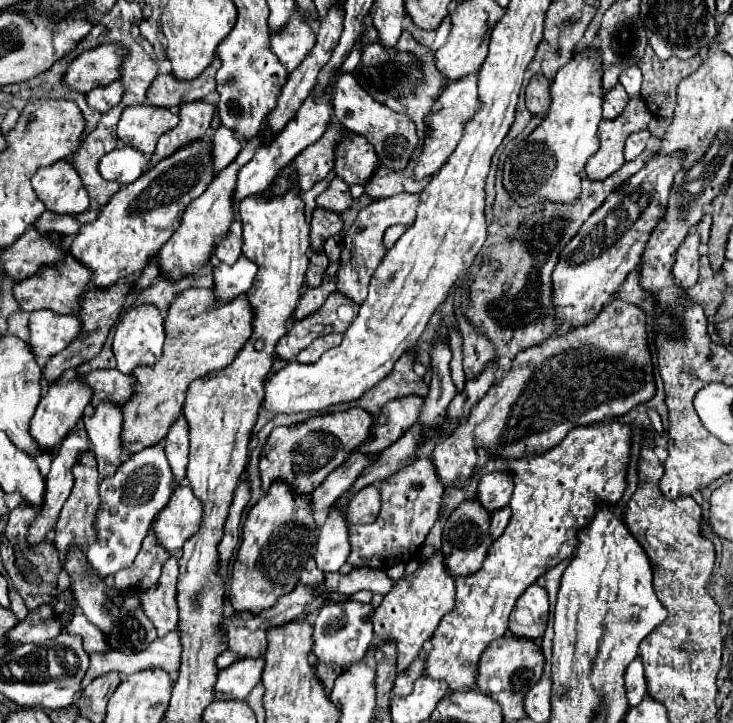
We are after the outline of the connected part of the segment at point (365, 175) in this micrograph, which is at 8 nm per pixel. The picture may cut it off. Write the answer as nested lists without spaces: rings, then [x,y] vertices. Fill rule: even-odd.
[[[347,134],[335,150],[335,174],[347,184],[367,186],[379,168],[379,158],[371,144],[359,134]]]

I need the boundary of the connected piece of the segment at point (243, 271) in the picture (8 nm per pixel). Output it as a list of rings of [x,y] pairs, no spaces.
[[[241,256],[233,266],[221,264],[219,268],[215,268],[213,276],[219,302],[229,302],[231,298],[245,294],[255,282],[255,274],[257,274],[255,262],[251,262],[245,256]]]

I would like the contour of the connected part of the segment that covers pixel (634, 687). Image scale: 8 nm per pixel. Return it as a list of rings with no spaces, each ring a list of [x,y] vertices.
[[[641,656],[635,658],[627,670],[625,670],[625,688],[627,688],[627,700],[631,706],[637,706],[641,698],[645,696],[645,676],[643,676],[643,662]]]

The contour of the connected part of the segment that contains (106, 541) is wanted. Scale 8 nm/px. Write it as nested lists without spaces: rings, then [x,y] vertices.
[[[159,444],[143,448],[141,452],[133,454],[127,462],[123,462],[117,468],[115,476],[105,478],[101,482],[99,486],[101,508],[97,512],[99,538],[95,544],[83,550],[91,568],[101,578],[107,578],[109,574],[115,574],[133,564],[141,548],[141,542],[147,536],[147,530],[151,528],[151,522],[167,506],[171,498],[171,482],[173,474],[165,458],[163,446]]]

